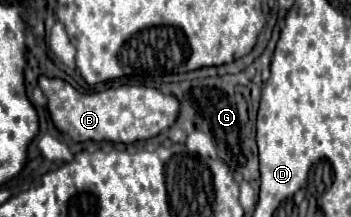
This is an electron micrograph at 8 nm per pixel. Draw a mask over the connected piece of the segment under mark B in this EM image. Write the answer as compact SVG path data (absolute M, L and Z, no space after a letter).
M40 75L38 87L48 99L48 111L56 129L66 133L72 141L116 141L128 145L150 139L168 129L176 121L180 109L180 103L176 103L174 95L164 95L158 89L140 85L110 87L100 93L78 93L62 79Z

